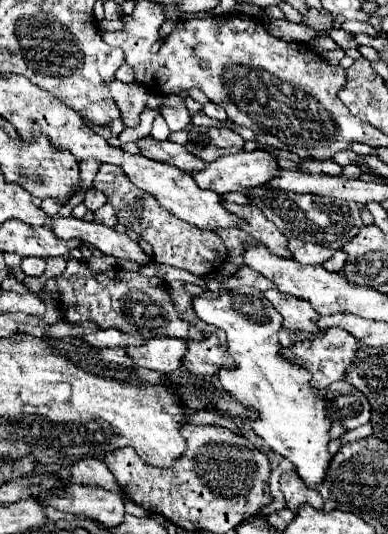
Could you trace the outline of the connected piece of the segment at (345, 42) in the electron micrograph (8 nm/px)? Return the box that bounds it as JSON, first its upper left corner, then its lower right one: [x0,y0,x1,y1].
[321,30,359,50]

